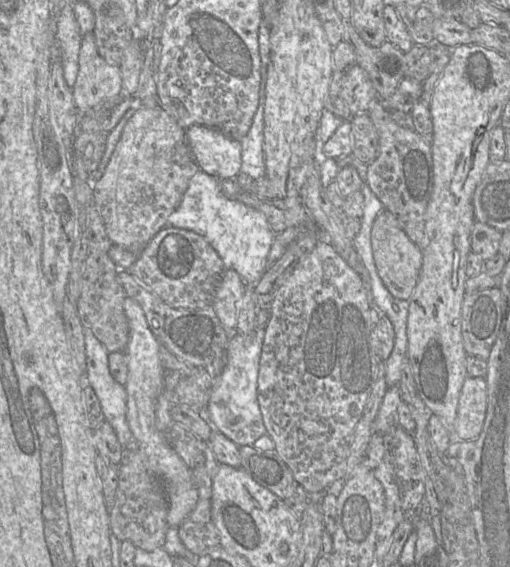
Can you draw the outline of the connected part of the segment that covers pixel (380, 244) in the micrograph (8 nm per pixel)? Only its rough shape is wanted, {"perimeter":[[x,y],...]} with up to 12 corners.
{"perimeter":[[382,210],[371,246],[393,297],[409,301],[422,250],[395,216]]}

